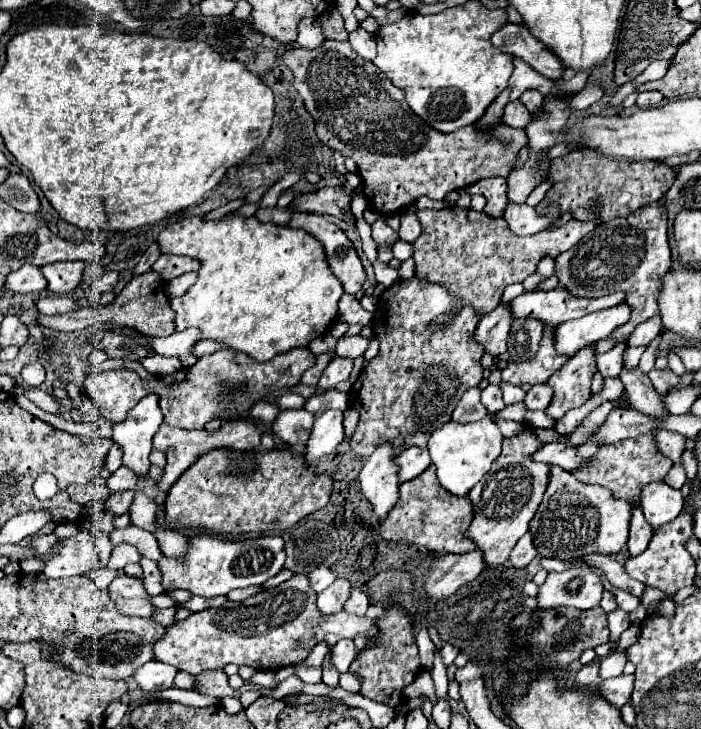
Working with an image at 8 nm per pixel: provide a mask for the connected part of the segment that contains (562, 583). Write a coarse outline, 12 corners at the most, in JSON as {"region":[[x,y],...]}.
{"region":[[588,570],[550,572],[540,608],[600,604],[602,582]]}

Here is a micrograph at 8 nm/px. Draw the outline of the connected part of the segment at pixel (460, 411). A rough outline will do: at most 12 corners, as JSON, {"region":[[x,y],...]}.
{"region":[[470,388],[452,412],[452,420],[466,424],[482,420],[480,388]]}

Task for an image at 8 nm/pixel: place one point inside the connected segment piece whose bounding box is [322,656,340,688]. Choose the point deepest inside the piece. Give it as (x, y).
(330, 678)

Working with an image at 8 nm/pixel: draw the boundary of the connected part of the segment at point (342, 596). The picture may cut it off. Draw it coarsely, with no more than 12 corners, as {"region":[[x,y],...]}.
{"region":[[336,578],[318,594],[318,610],[338,614],[348,598],[350,582]]}

